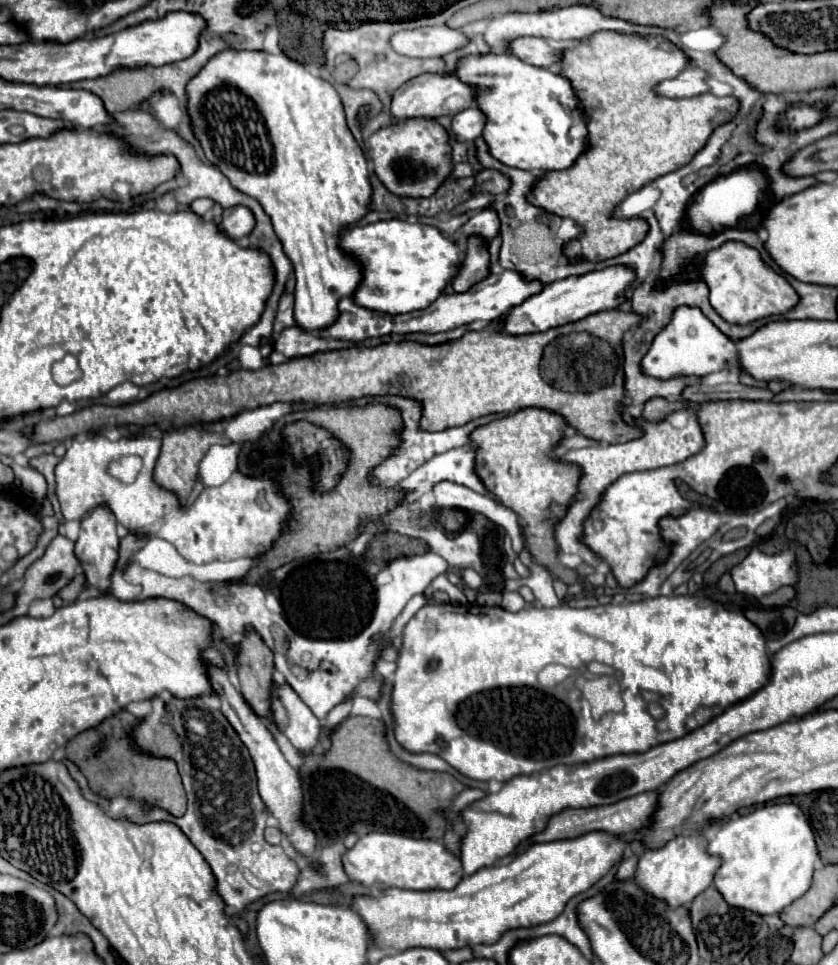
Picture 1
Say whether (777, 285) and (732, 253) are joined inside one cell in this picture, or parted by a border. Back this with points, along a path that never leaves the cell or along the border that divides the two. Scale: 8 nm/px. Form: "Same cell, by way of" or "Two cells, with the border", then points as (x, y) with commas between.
Same cell, by way of (756, 272)

